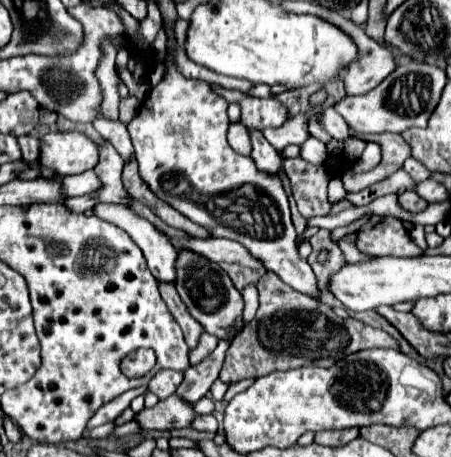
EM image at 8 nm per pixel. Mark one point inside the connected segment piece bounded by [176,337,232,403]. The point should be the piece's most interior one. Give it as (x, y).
(198, 379)

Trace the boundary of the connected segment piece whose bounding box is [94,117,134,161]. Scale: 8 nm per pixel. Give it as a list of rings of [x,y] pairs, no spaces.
[[[98,117],[98,119],[94,121],[94,129],[118,149],[118,153],[122,155],[124,161],[130,159],[132,153],[134,153],[126,125],[128,125],[128,123],[122,123],[122,121],[108,121],[108,119],[104,119],[104,117]]]

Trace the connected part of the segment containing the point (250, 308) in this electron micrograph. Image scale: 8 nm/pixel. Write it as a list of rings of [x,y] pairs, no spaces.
[[[246,285],[242,291],[242,297],[244,297],[244,325],[248,325],[252,321],[252,317],[256,315],[256,309],[258,309],[256,285]]]

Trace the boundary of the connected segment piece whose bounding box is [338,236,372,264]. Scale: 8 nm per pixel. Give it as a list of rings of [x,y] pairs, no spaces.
[[[346,236],[342,237],[338,241],[338,245],[340,245],[340,249],[342,249],[344,258],[346,259],[347,263],[358,263],[362,261],[367,261],[372,259],[371,256],[361,253],[357,248],[356,245],[349,242]]]

